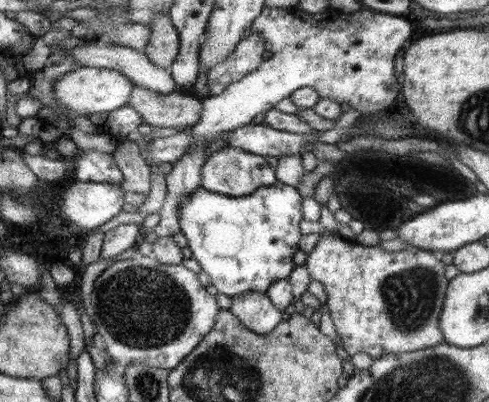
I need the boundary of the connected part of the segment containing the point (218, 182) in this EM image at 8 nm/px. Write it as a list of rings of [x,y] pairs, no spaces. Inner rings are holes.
[[[235,147],[211,150],[201,172],[201,187],[232,197],[249,196],[256,188],[269,187],[278,181],[267,158]]]

